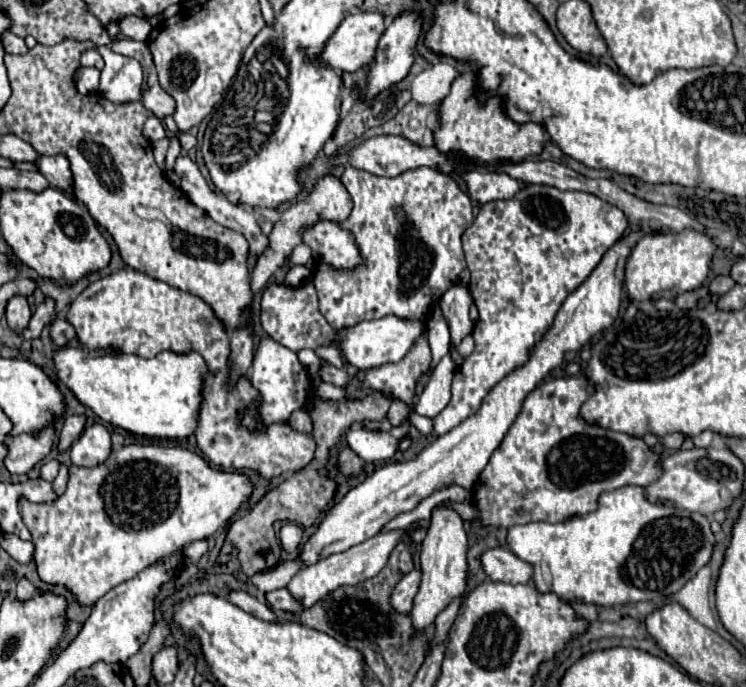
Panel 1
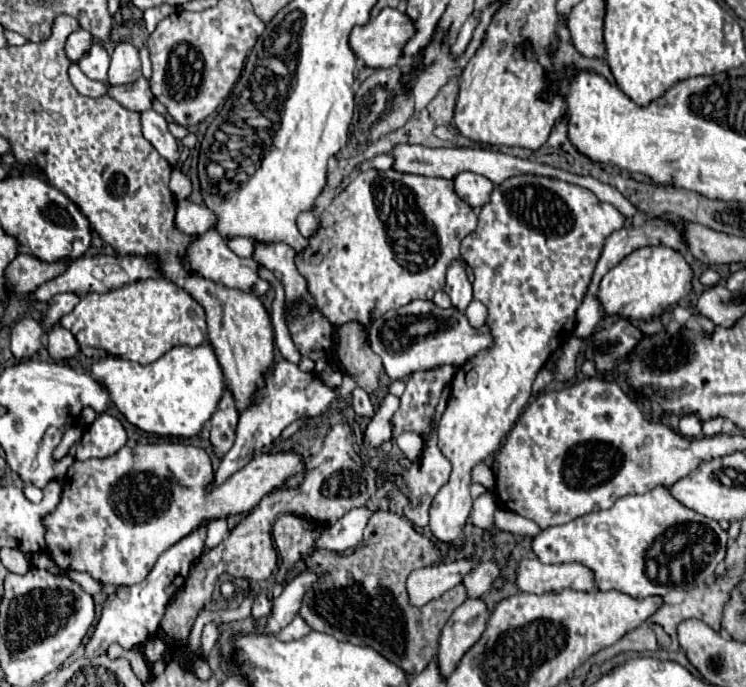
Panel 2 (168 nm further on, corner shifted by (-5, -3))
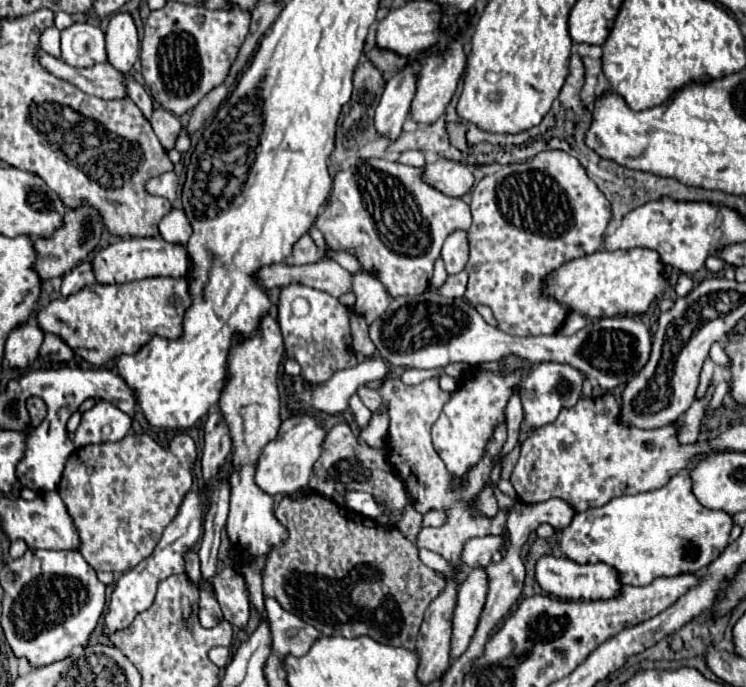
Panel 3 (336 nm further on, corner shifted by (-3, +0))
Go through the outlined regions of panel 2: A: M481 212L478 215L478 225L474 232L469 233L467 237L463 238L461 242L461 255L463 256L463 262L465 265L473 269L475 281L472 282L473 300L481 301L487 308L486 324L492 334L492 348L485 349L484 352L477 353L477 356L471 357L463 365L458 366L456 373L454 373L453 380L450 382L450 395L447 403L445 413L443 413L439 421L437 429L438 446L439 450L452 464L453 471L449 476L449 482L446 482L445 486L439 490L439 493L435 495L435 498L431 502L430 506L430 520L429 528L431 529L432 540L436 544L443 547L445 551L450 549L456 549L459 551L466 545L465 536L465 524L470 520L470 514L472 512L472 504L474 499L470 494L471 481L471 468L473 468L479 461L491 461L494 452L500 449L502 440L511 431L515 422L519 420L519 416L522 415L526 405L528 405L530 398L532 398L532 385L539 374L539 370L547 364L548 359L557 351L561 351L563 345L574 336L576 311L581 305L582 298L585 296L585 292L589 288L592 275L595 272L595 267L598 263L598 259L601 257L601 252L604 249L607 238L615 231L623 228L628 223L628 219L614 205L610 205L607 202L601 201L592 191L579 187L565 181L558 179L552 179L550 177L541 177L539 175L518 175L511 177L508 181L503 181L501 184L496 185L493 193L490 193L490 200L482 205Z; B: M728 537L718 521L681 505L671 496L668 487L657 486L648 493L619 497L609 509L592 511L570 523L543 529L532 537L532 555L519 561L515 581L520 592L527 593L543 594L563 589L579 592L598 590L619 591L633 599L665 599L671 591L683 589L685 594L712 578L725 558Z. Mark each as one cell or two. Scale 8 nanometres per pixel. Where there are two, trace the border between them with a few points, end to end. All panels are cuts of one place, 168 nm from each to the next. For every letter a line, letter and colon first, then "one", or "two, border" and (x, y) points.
A: one
B: two, border (532, 555), (535, 555), (545, 563), (583, 564), (593, 574), (596, 589)

